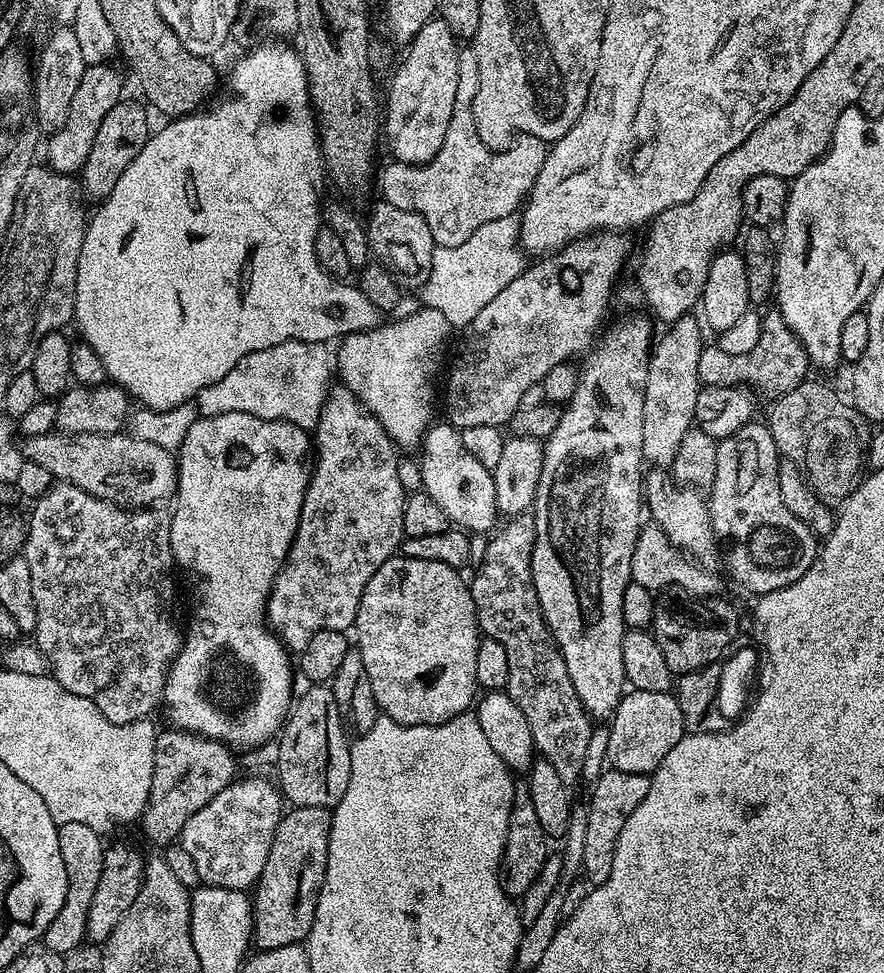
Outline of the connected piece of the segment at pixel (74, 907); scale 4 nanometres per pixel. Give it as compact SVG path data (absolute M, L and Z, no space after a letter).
M66 822L58 827L58 846L62 854L62 862L66 862L66 902L62 902L62 910L58 910L58 918L50 922L44 931L42 942L51 952L69 954L80 943L85 943L88 934L88 915L90 902L94 902L94 890L98 890L98 882L102 878L104 865L105 841L100 841L101 833L97 829L86 826L82 822Z

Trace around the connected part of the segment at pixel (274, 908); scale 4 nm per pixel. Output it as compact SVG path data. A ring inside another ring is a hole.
M293 807L281 815L276 833L266 858L266 866L260 872L255 885L254 915L252 917L252 939L257 949L290 946L307 941L316 917L316 900L320 897L320 886L324 882L324 871L328 865L328 839L332 829L332 812L327 808Z

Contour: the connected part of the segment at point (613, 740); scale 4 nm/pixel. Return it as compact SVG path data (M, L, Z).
M628 690L610 717L607 763L635 776L651 774L686 734L682 710L671 691Z

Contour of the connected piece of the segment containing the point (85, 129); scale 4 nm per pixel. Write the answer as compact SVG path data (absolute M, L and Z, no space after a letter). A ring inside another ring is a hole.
M89 63L82 74L82 82L78 82L78 91L74 94L74 99L70 102L70 114L66 117L66 122L62 128L49 135L48 142L48 160L47 167L53 172L61 172L63 176L72 176L79 173L83 168L86 158L90 158L90 150L94 146L94 138L98 134L98 126L102 126L102 118L106 118L106 114L110 114L110 110L114 110L114 106L121 103L124 92L124 80L120 77L120 72L116 68L111 68L108 64L92 64Z

